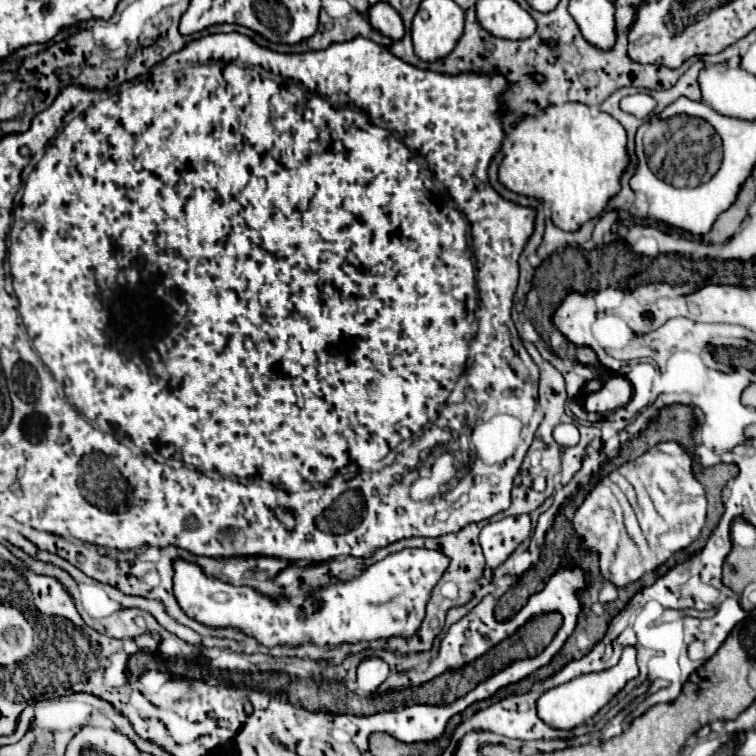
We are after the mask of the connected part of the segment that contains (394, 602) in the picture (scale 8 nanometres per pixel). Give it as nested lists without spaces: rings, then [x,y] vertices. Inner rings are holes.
[[[402,549],[396,553],[386,555],[382,561],[372,563],[366,567],[358,577],[332,583],[328,587],[320,587],[308,593],[304,599],[302,607],[296,607],[288,597],[276,597],[270,599],[268,595],[258,593],[252,587],[236,587],[230,583],[224,583],[220,579],[214,579],[204,573],[204,569],[196,563],[184,561],[184,559],[174,559],[174,597],[182,611],[206,625],[206,627],[234,627],[242,631],[248,637],[254,637],[258,643],[266,647],[276,647],[276,645],[286,645],[286,647],[298,647],[304,643],[314,643],[314,645],[342,645],[342,643],[360,643],[360,641],[376,641],[376,639],[392,639],[392,637],[412,637],[418,633],[420,623],[426,615],[426,605],[430,601],[432,589],[436,583],[442,579],[444,571],[448,569],[450,559],[432,549]]]

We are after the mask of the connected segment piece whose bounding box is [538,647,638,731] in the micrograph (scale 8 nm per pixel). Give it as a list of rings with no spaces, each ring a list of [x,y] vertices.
[[[626,647],[626,651],[622,653],[622,659],[616,667],[602,671],[602,673],[592,673],[592,675],[580,675],[560,687],[554,687],[552,691],[546,691],[540,699],[538,699],[538,715],[540,719],[550,725],[552,729],[564,729],[570,731],[578,725],[582,725],[584,721],[588,721],[590,717],[594,717],[630,679],[634,679],[638,675],[638,665],[636,665],[636,649],[634,647]]]

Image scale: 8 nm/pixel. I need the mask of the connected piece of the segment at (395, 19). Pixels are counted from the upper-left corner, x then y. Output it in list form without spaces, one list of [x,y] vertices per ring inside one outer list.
[[[376,3],[372,7],[372,11],[368,13],[368,21],[372,25],[372,29],[376,29],[378,33],[400,41],[404,37],[404,25],[402,19],[396,11],[392,11],[392,7],[388,7],[388,3]]]

